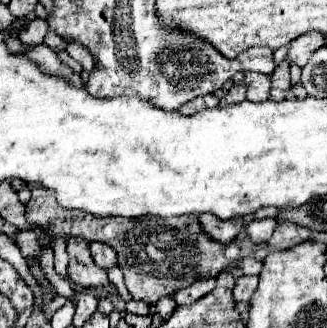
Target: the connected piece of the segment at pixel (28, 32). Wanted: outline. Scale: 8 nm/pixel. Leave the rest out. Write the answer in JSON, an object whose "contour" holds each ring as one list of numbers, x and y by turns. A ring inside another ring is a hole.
{"contour":[[35,18,33,22,25,24,25,26,19,30,19,40,21,40,25,46,39,46,39,44,43,44,47,30,49,30,47,22,41,20,41,18]]}

